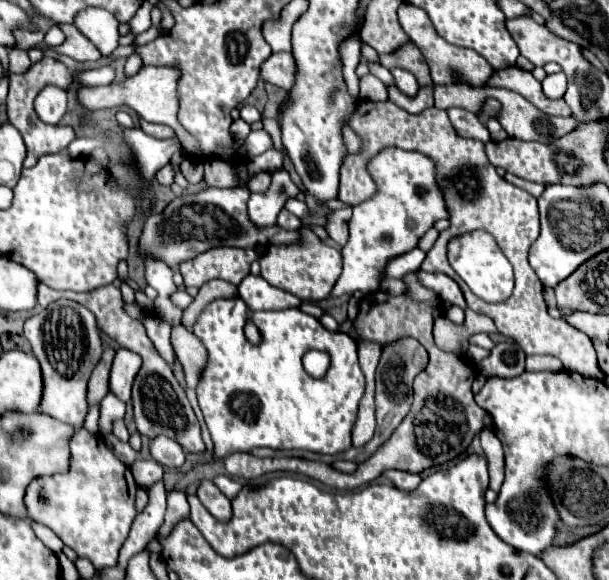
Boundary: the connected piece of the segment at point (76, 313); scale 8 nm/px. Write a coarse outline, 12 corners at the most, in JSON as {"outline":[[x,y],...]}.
{"outline":[[57,300],[27,318],[45,380],[37,412],[79,428],[101,358],[93,314]]}

